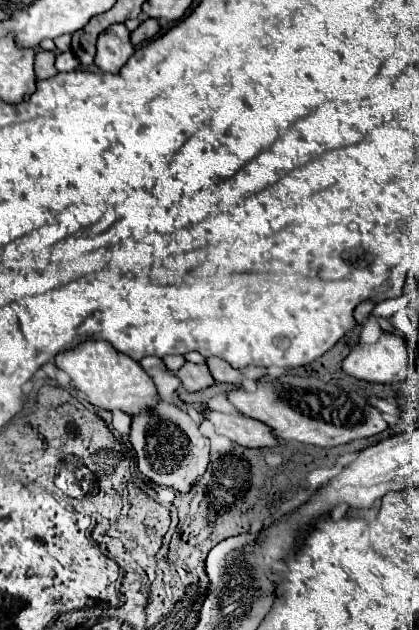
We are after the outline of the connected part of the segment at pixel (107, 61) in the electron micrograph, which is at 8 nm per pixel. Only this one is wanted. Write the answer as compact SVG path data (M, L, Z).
M112 24L106 32L98 38L98 52L96 52L96 66L102 72L116 74L128 58L134 54L134 46L130 42L130 30L124 24Z

